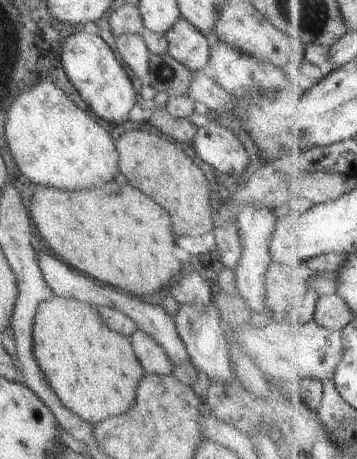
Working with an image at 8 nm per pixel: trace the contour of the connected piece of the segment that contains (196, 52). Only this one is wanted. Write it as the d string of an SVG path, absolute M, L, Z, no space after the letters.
M180 18L164 32L163 36L167 41L167 54L173 60L182 64L188 71L201 71L202 66L204 66L206 60L208 60L208 54L210 52L208 42L202 33L188 24L186 20Z

